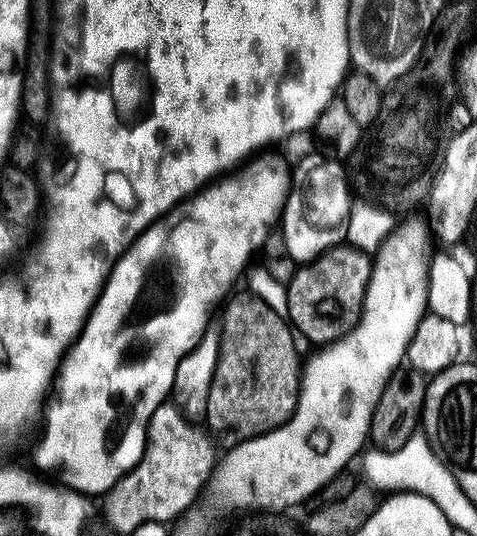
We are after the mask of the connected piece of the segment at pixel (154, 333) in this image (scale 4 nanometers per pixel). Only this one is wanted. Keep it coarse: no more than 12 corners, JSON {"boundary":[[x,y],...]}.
{"boundary":[[290,169],[194,192],[117,259],[33,452],[89,498],[145,455],[175,366]]}

